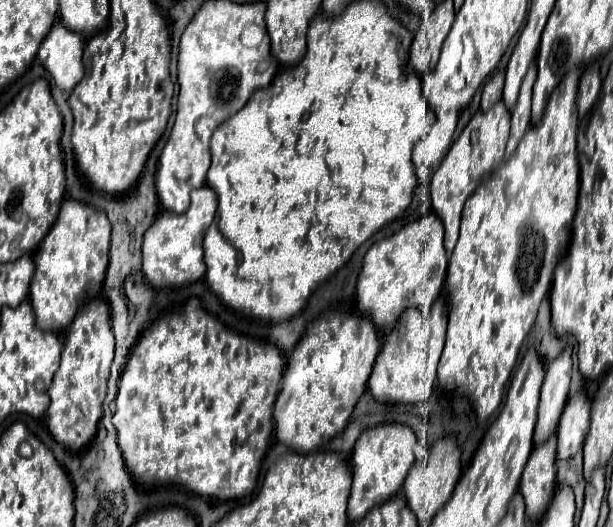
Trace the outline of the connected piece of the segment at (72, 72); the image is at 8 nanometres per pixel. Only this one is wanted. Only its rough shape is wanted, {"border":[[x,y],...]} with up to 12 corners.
{"border":[[60,23],[50,29],[38,59],[62,91],[84,75],[84,41]]}

